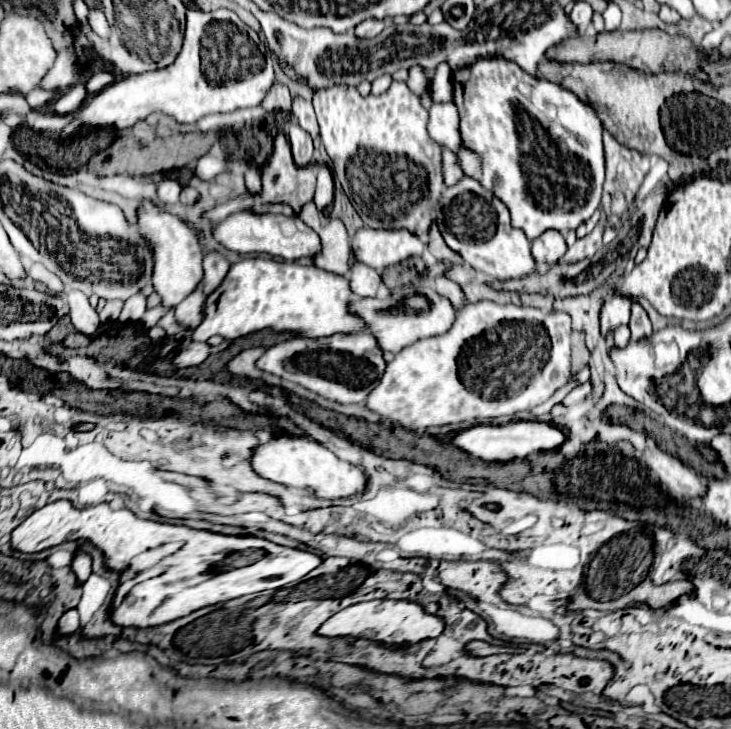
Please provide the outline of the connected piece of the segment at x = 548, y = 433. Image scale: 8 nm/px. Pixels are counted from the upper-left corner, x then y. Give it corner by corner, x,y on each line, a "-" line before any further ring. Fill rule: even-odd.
510,421
506,425
476,425
470,427
466,431
456,433
454,437
454,445
460,447
462,451
472,453
474,457
482,459
482,461
512,461
512,459
524,459
526,455
534,453
534,451
550,451
556,449
564,443
564,433
550,425
550,423
540,423
540,421

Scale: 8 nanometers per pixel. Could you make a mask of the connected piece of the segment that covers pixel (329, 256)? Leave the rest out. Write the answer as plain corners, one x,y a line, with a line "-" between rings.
334,219
330,221
326,227
320,229
320,241
322,241
322,253
312,255
312,265
340,275
340,277
348,277
350,275
350,235
346,233
346,227
342,221

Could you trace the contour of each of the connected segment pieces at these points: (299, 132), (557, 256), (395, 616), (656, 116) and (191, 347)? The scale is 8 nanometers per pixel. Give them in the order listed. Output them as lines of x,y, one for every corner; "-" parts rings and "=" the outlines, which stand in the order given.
292,125
292,127
288,127
288,141
292,147
294,163
300,167
308,165
312,161
312,151
314,151
312,137
300,125
=
546,231
542,237
532,241
532,257
536,263
542,261
556,263
564,257
564,253
566,253
566,243
558,231
=
378,599
350,605
336,615
332,615
326,623
316,631
324,637
366,637
380,645
412,645
424,639
434,639
442,633
444,621
436,615
424,613
418,603
412,601
394,601
394,599
=
544,61
538,65
542,79
548,79
562,89
570,89
580,101
594,107
604,129
610,135
626,145
628,149
660,155
666,159
666,139
660,127
660,107
668,97
674,93
704,93
700,81
694,81
690,75
684,73
658,73
658,75
644,75
636,69
628,69
618,63
556,63
=
224,341
222,345
218,345
218,347
210,347
210,345
206,345
206,343
188,343
186,347
182,347
176,355
174,355
174,359
172,359
172,365
174,367
178,367
178,369
186,369
186,367
194,367
194,365
200,365
210,353
216,353
216,351
222,351
222,349
226,349
230,343
228,341

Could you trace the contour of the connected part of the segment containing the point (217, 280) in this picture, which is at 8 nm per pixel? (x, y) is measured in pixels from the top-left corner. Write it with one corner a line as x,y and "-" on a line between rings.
208,253
204,257
204,283
202,283
202,291
204,291
206,297
224,281
228,269
230,269
230,263
222,255

